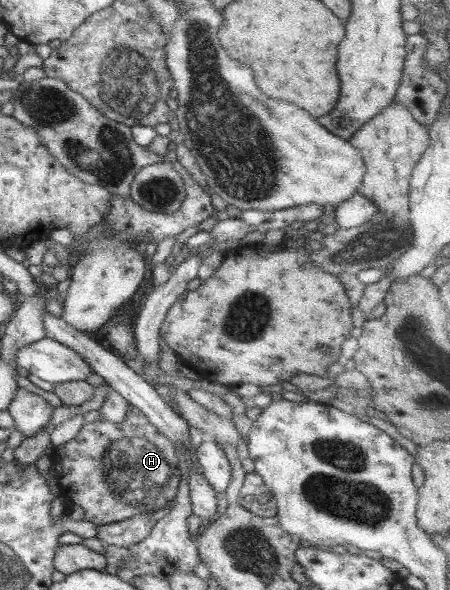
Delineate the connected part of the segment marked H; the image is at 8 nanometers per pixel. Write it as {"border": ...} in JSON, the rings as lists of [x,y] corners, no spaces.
{"border":[[[129,406],[121,422],[97,419],[83,423],[73,439],[49,452],[61,496],[70,504],[77,504],[84,512],[83,520],[95,525],[127,520],[141,511],[150,512],[165,508],[176,495],[180,470],[174,444],[133,406]]]}

